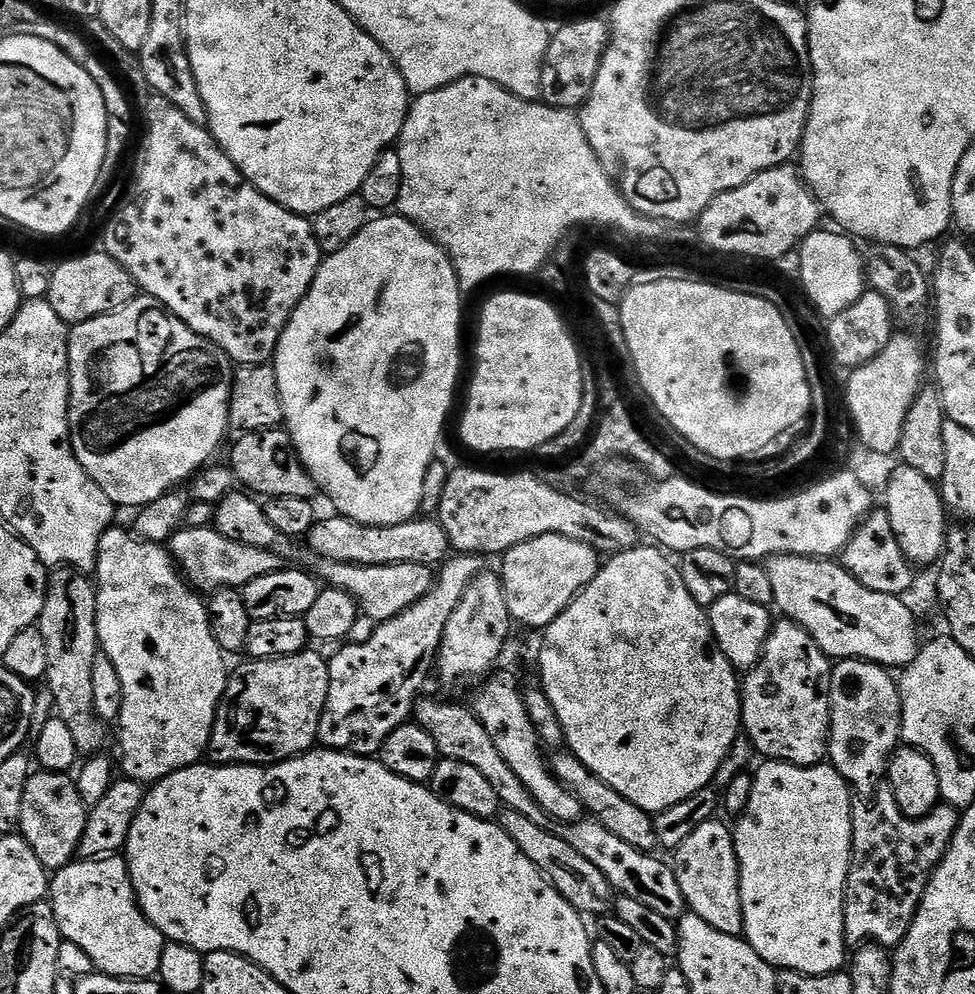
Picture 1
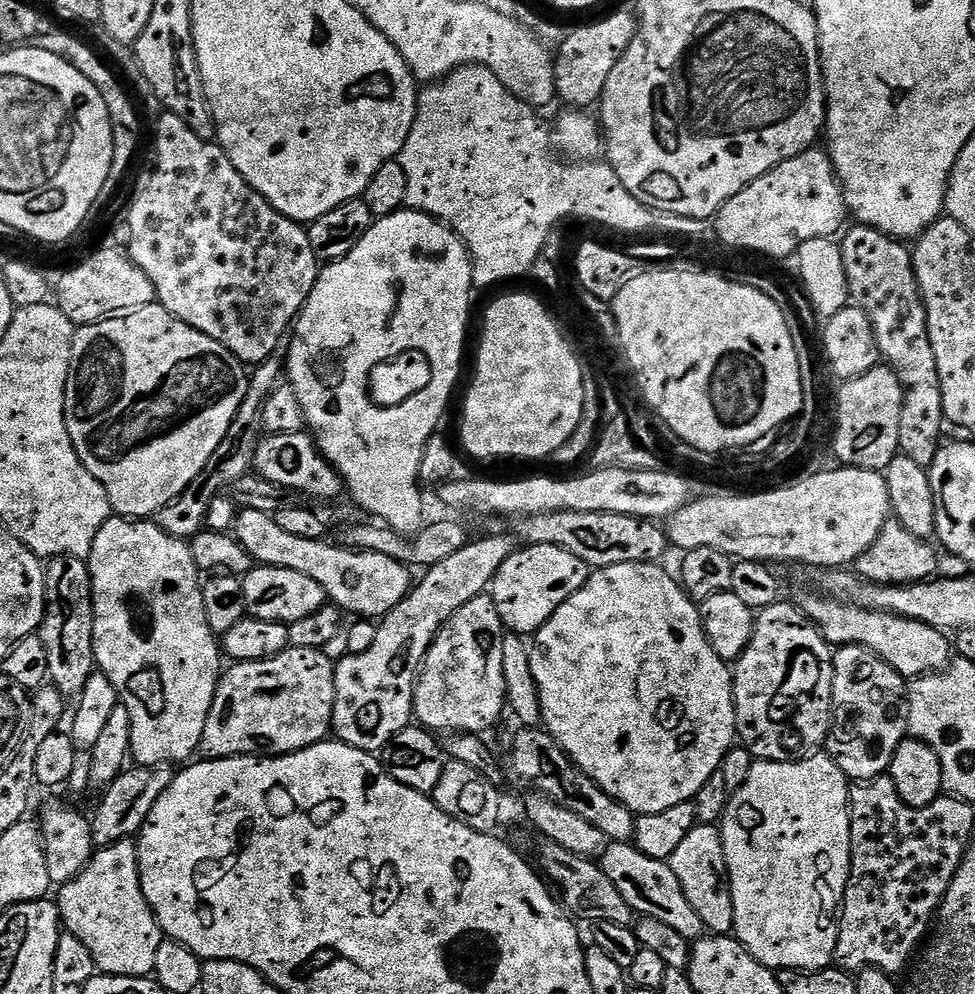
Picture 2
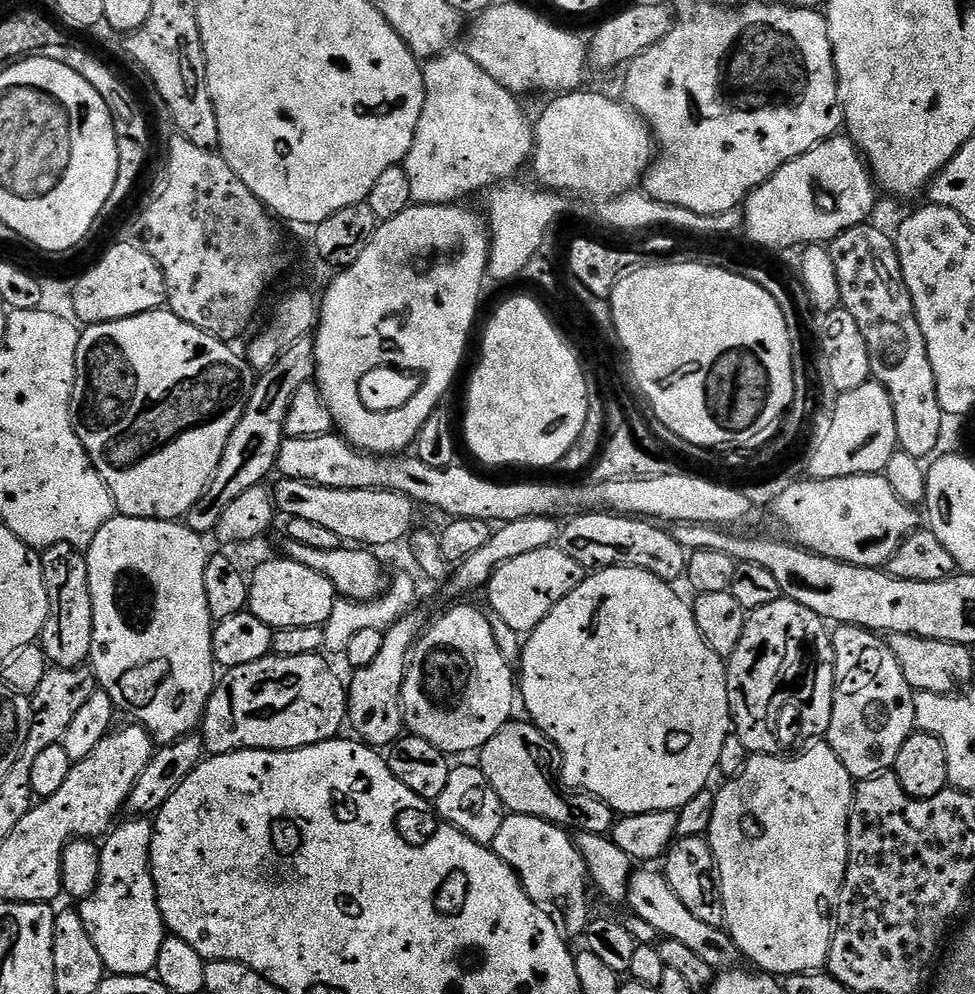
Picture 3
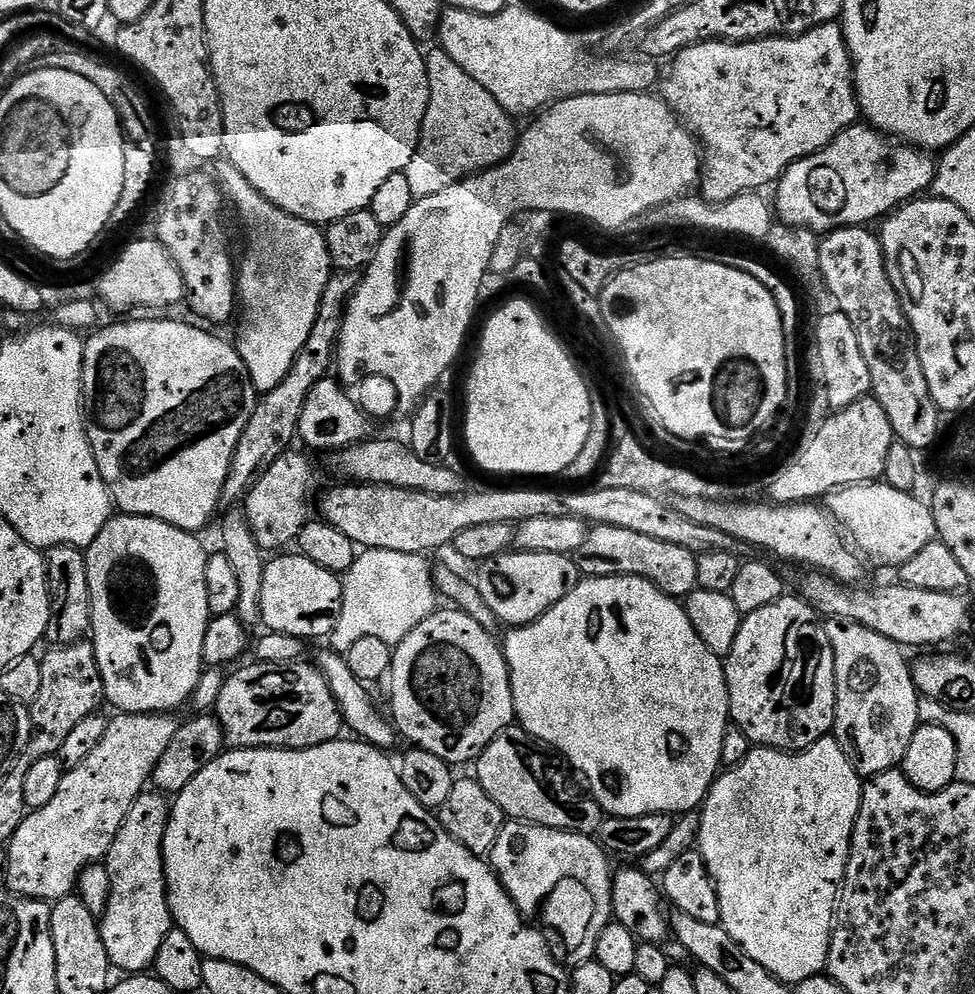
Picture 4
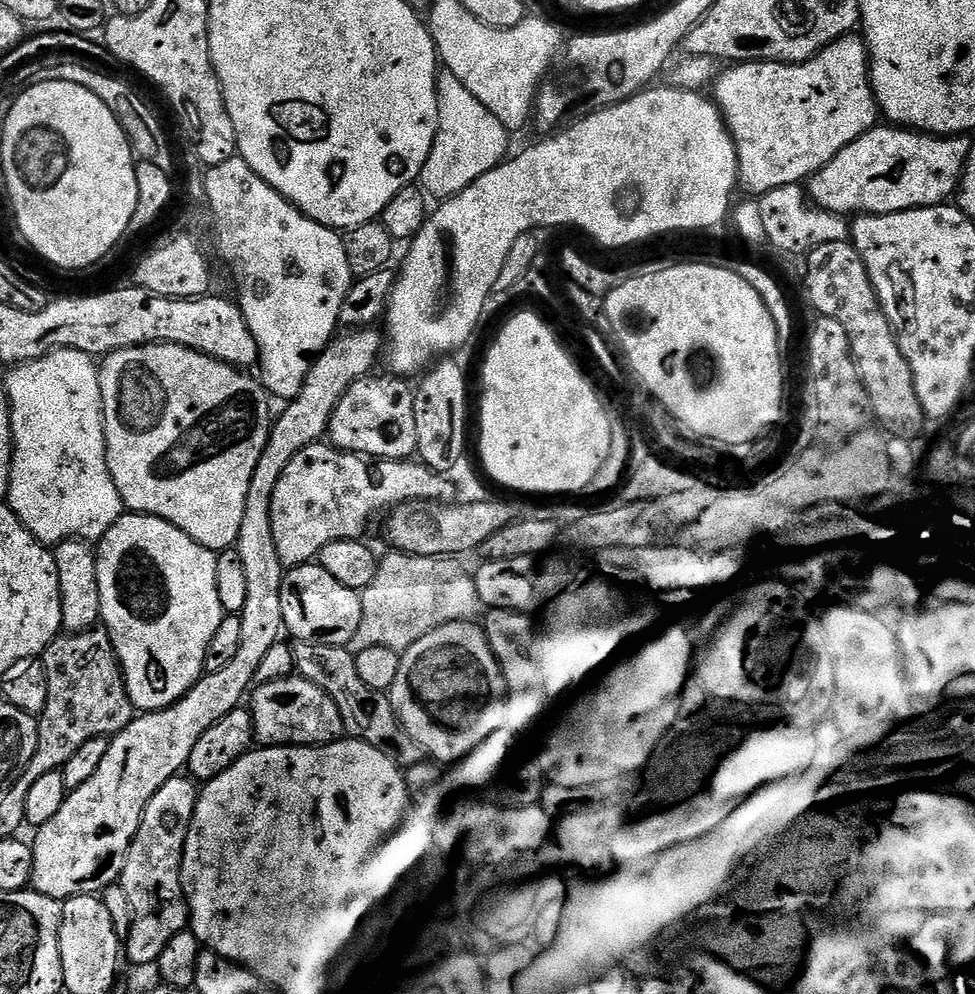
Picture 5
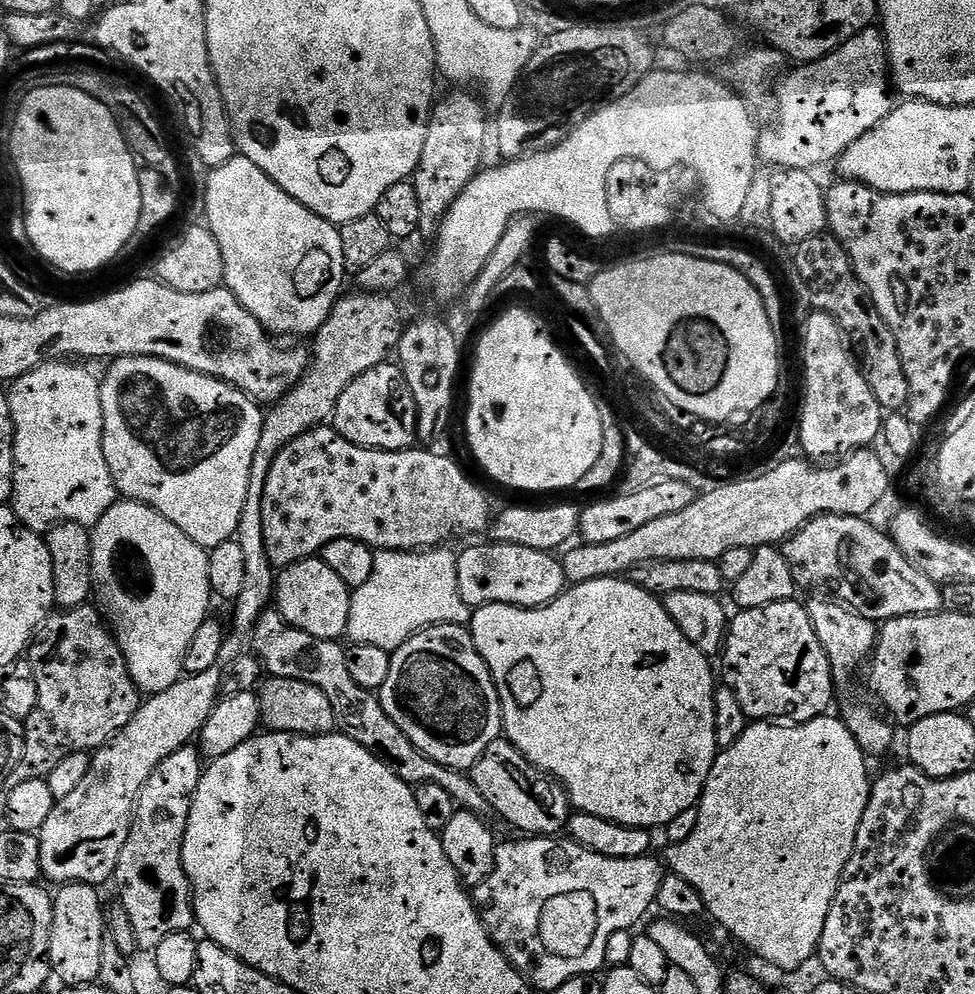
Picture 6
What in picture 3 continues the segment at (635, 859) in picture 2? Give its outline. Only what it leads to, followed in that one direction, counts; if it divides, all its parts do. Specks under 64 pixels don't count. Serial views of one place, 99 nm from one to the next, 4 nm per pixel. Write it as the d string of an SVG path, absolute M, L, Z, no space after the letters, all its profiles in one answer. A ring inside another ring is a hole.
M644 866L641 870L633 871L632 879L628 881L627 905L630 912L654 926L661 937L683 942L689 950L694 950L698 958L703 958L713 970L735 968L741 963L742 957L736 948L736 943L724 928L709 926L686 910L686 906L678 899L678 894L670 890L670 882L664 877L663 871L651 872L651 867Z

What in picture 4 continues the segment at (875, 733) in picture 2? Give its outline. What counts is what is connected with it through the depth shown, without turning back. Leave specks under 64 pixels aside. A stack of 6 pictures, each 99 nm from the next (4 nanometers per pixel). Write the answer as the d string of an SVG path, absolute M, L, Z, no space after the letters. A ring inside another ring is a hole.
M832 618L827 621L830 646L834 650L834 670L836 671L836 726L834 735L842 746L846 758L854 766L861 778L877 776L891 768L900 768L904 762L906 746L914 738L922 721L918 714L921 697L912 681L909 661L904 661L901 645L890 638L870 630L853 620Z

